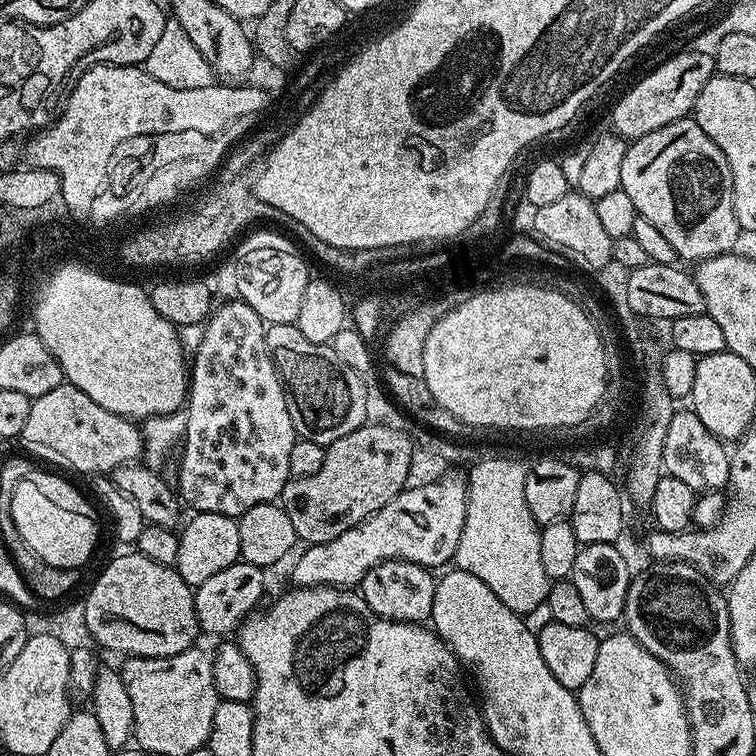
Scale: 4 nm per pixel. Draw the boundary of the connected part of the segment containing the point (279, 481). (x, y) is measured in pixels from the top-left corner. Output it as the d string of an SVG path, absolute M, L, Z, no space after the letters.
M231 298L225 304L217 303L213 307L209 317L204 321L202 327L202 342L194 349L194 355L190 360L190 379L188 381L188 395L186 397L186 430L182 439L180 454L180 488L178 484L178 495L185 505L192 507L193 513L198 512L217 512L239 518L246 510L250 510L259 504L267 504L275 501L280 495L280 491L286 486L290 479L290 449L294 447L294 442L298 439L294 430L294 422L290 418L288 409L288 396L284 393L284 387L280 381L280 376L276 372L274 362L270 358L270 350L266 350L265 322L245 300Z

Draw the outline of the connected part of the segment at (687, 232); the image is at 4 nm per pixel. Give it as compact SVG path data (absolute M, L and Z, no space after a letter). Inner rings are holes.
M695 119L675 120L631 141L626 150L626 158L622 158L620 189L630 194L638 215L646 218L646 222L652 223L667 238L681 261L699 262L715 256L725 256L727 252L733 251L737 247L735 244L742 239L738 218L734 214L730 162L726 162L726 154L722 154L722 150L714 146L706 130L702 130L702 126L698 126Z

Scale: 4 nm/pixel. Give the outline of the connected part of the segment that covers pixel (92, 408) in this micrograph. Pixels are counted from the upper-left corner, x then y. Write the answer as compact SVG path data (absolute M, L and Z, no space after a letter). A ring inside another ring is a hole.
M67 382L33 399L19 439L38 455L64 468L73 468L76 472L100 472L96 474L111 474L123 464L139 461L144 451L140 428L129 417L98 406L94 398Z

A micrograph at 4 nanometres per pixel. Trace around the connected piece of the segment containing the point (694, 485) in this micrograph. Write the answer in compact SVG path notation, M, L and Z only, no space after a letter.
M688 408L675 411L663 446L663 469L667 475L681 479L698 494L721 491L729 480L729 458L725 443L703 425L695 412Z

